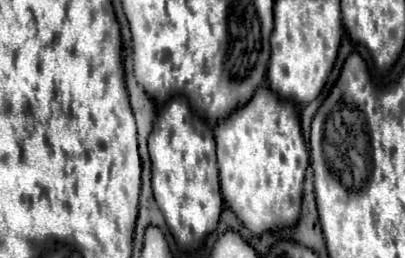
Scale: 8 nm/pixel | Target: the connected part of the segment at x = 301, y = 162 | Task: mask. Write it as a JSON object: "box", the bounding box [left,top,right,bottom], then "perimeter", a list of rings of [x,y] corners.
{"box":[214,87,308,237],"perimeter":[[[260,87],[236,115],[214,127],[224,201],[256,237],[274,229],[294,227],[300,215],[308,151],[296,109],[292,103],[282,103],[266,87]]]}

